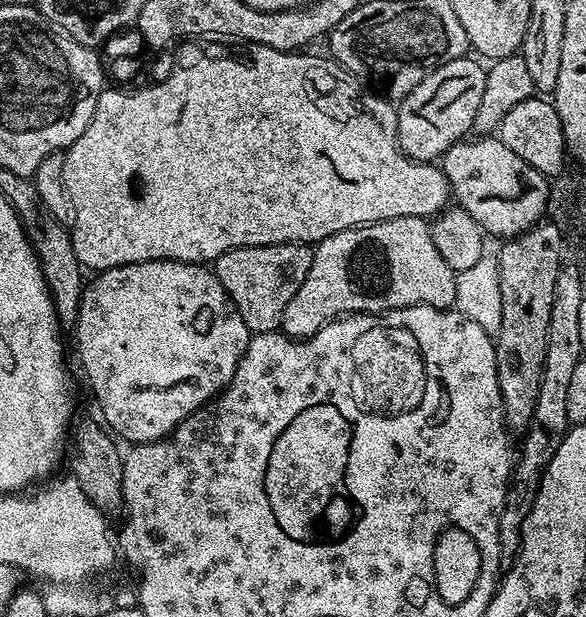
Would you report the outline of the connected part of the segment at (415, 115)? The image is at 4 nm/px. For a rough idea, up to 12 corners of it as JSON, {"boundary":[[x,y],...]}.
{"boundary":[[431,67],[397,105],[398,145],[437,161],[473,129],[486,68]]}

